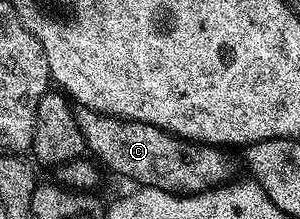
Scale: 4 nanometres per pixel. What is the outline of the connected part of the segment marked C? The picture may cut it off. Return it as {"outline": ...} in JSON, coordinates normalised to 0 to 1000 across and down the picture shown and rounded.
{"outline":[[[283,493],[257,507],[257,539],[287,648],[283,680],[343,763],[353,753],[373,790],[447,831],[433,840],[503,849],[563,886],[617,895],[717,868],[727,849],[757,845],[783,808],[780,740],[753,708],[763,699],[743,671],[700,667],[690,648],[640,648],[507,566],[410,557],[400,539]]]}

